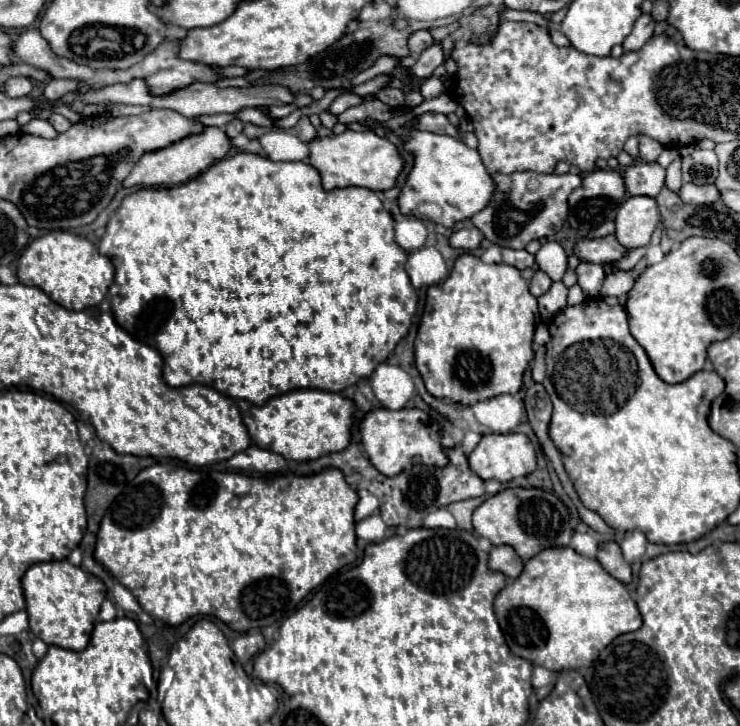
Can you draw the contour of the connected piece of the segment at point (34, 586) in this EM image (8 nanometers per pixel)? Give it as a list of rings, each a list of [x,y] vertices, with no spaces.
[[[67,560],[33,564],[23,576],[23,592],[33,636],[41,638],[49,646],[53,644],[67,650],[83,650],[89,644],[101,602],[107,596],[105,584],[97,576],[69,564]]]

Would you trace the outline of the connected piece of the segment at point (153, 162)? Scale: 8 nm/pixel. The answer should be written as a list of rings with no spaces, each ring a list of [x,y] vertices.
[[[205,126],[203,132],[199,132],[199,134],[185,136],[181,140],[165,146],[165,148],[145,152],[141,156],[141,160],[135,164],[135,168],[131,170],[131,174],[125,178],[123,186],[135,186],[135,184],[141,184],[141,186],[177,186],[177,184],[183,184],[189,178],[195,178],[197,174],[207,170],[207,166],[211,166],[213,162],[225,158],[231,148],[233,148],[231,138],[225,134],[223,128]]]

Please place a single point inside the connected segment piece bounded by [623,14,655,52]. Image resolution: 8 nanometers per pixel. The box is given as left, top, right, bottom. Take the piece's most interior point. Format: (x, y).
(643, 30)

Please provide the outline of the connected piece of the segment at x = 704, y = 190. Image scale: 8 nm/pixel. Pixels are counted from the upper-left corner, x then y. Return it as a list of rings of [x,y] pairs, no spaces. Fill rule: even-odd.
[[[683,184],[681,192],[679,192],[679,198],[687,204],[711,204],[711,202],[717,202],[721,200],[721,192],[717,190],[717,186],[695,186],[695,184]]]

